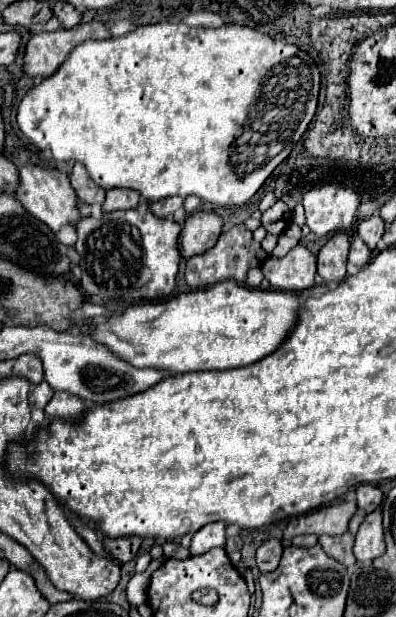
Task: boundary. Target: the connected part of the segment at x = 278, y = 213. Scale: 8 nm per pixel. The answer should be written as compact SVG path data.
M278 200L272 208L268 208L262 214L262 226L270 232L270 234L280 234L288 224L290 224L290 208Z

